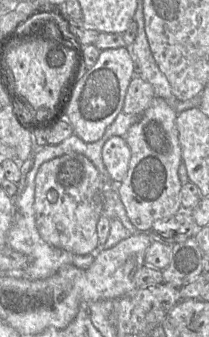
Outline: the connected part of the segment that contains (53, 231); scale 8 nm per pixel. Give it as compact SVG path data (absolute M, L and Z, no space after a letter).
M71 152L43 163L35 178L34 212L41 238L77 255L97 252L97 223L103 215L103 175L90 159Z

